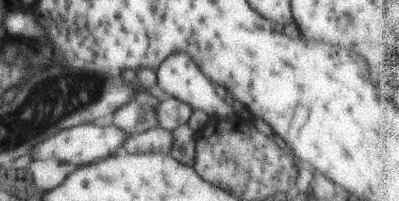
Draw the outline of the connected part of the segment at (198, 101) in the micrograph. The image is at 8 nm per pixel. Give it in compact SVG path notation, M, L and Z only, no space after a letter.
M175 53L169 55L161 67L157 69L157 91L164 97L171 97L189 105L192 110L201 109L205 111L211 118L223 120L225 117L232 117L238 113L233 111L233 105L229 105L223 97L217 95L215 91L215 83L201 71L201 67L197 67L195 59L189 59L187 53Z

